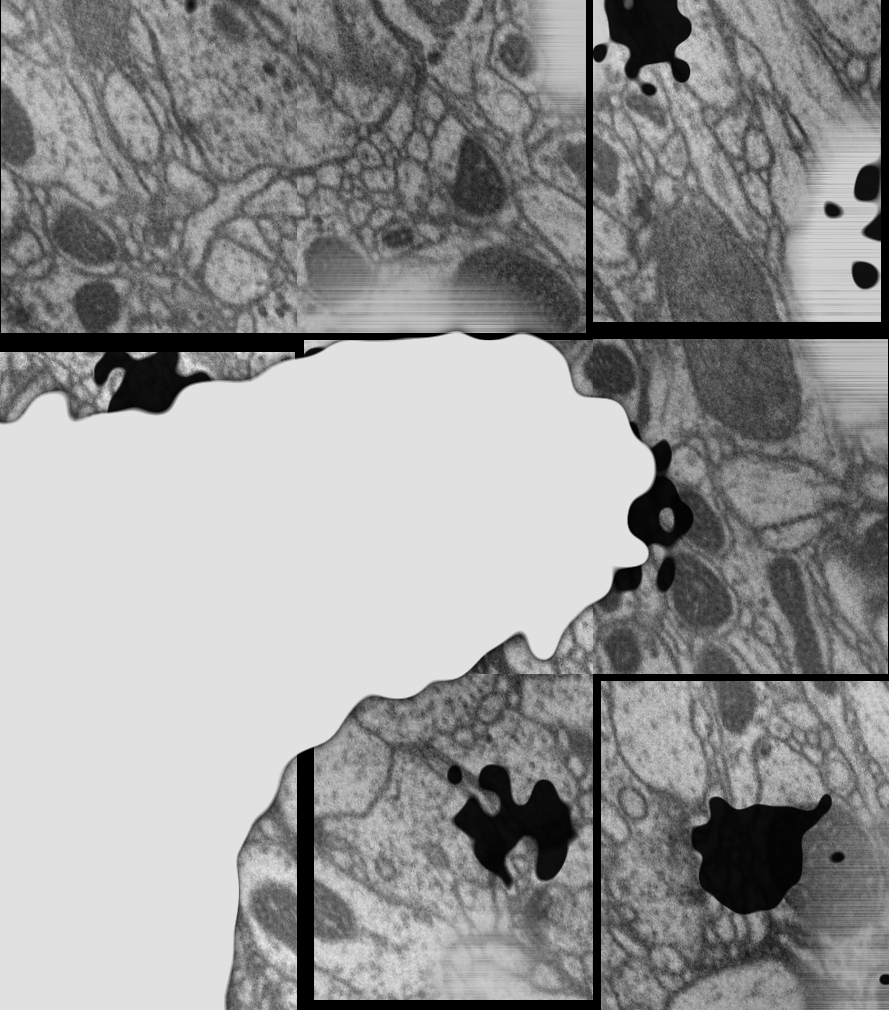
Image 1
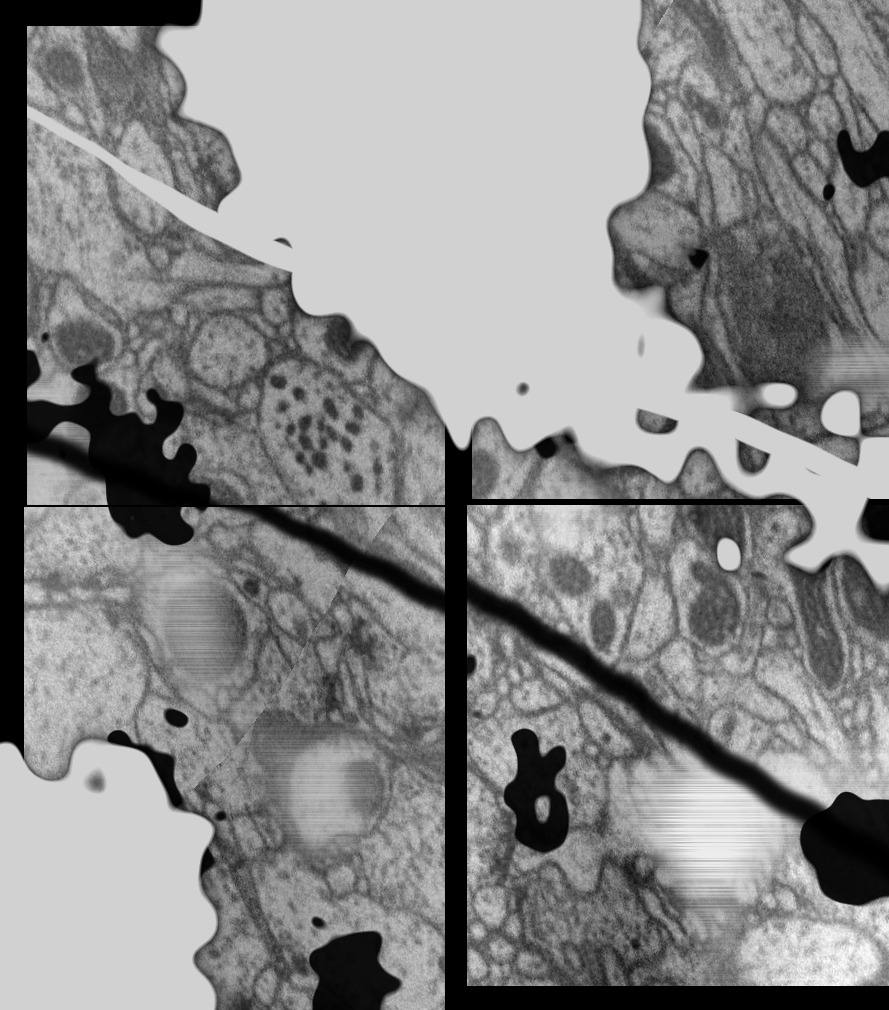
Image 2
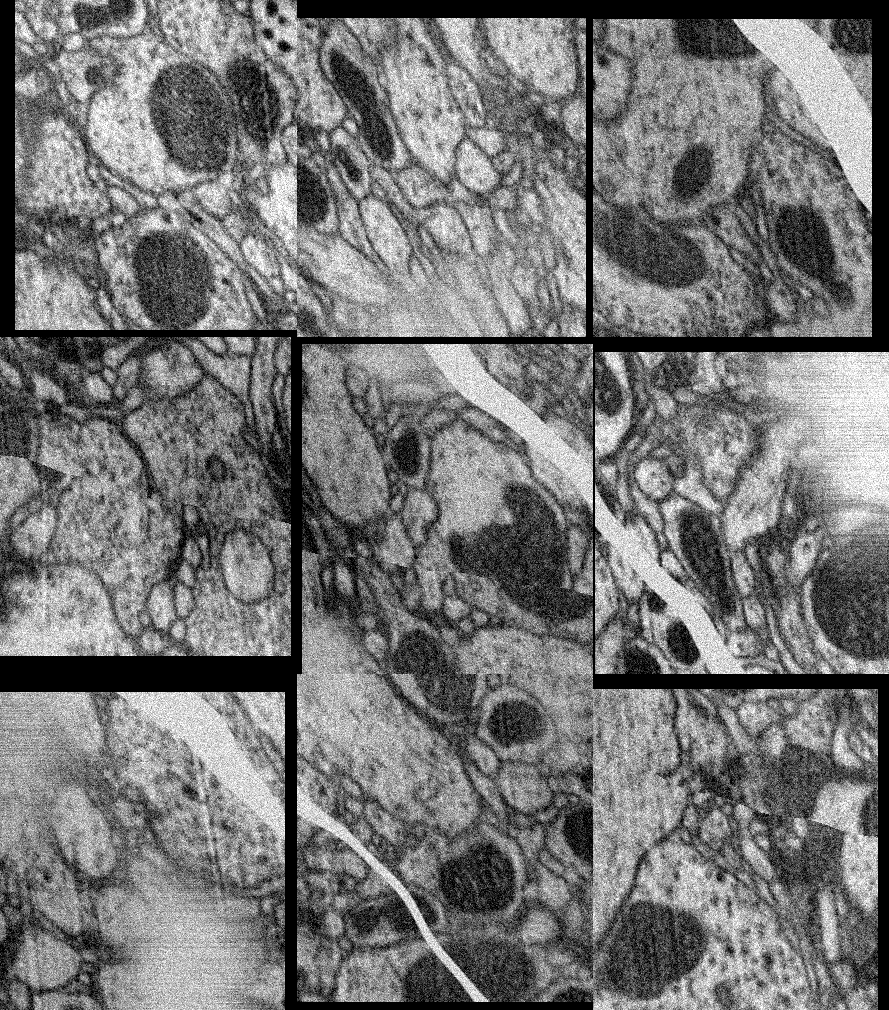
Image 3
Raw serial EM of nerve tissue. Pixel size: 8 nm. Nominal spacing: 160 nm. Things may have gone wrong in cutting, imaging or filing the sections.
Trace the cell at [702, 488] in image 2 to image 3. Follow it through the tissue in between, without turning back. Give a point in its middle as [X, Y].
[652, 475]

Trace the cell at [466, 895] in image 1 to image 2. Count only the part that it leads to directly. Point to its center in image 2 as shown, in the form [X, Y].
[492, 903]

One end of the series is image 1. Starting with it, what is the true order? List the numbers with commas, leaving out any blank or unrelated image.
1, 2, 3

